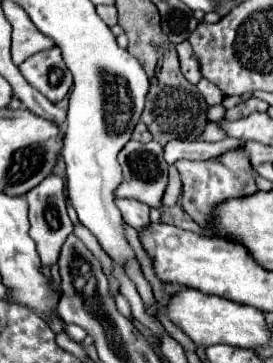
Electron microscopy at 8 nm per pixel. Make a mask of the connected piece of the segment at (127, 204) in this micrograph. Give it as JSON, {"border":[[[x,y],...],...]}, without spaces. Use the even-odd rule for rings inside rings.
{"border":[[[118,198],[116,204],[120,206],[122,214],[124,214],[124,220],[136,228],[136,230],[144,230],[146,226],[150,226],[150,208],[144,206],[142,202],[136,202],[136,200],[122,200]]]}

